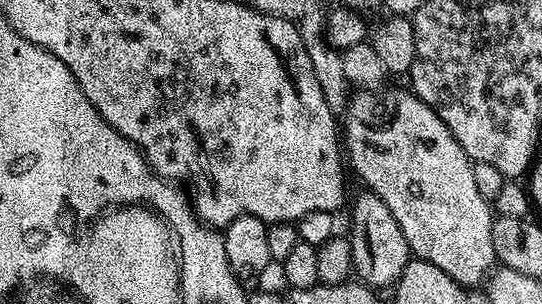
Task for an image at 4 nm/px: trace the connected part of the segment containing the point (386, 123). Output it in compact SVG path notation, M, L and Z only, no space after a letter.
M359 91L357 94L349 97L349 105L344 113L344 120L346 120L346 126L344 122L344 148L348 153L349 167L352 169L352 172L352 167L354 167L355 174L366 183L363 185L365 185L369 191L375 192L384 202L384 206L388 206L388 210L392 210L392 218L396 218L396 226L400 226L400 230L404 230L404 238L408 242L411 253L413 253L417 259L432 262L432 266L440 266L440 270L444 270L444 274L448 274L460 285L471 286L470 284L478 283L478 285L481 285L483 281L489 277L496 264L494 259L494 247L492 246L492 230L490 229L495 222L491 205L482 197L480 190L476 190L476 182L472 179L474 164L470 156L464 154L460 142L456 142L456 138L452 138L448 126L444 126L444 122L441 118L418 96L415 96L413 91L405 91L406 92L383 91L381 94L378 92Z

